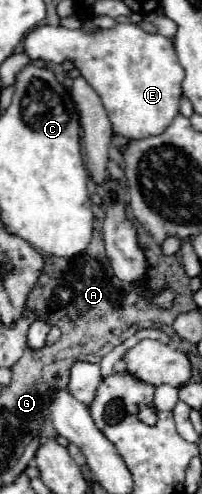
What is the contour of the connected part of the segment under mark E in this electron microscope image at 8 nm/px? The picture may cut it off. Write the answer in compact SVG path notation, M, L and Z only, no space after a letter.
M131 22L115 24L109 30L97 28L93 32L85 28L69 30L63 26L39 26L25 36L23 44L25 44L25 52L33 60L43 60L49 64L61 64L65 60L71 60L75 68L81 72L81 76L89 82L89 86L93 86L93 90L97 90L97 94L101 96L101 102L109 114L113 132L117 136L123 136L129 140L157 136L171 124L171 120L179 112L181 82L183 82L185 73L175 54L173 42L161 34L149 34L141 26L131 24Z

